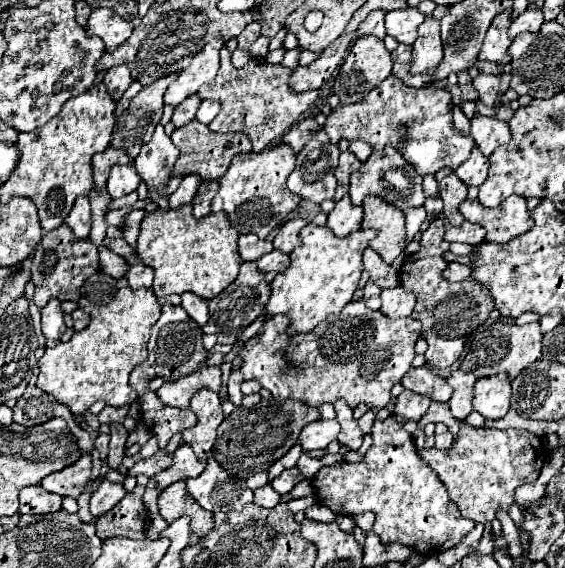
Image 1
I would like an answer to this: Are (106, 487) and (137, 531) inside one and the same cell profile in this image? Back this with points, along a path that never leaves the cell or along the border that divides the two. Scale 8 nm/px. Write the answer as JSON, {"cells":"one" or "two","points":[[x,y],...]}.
{"cells":"two","points":[[96,518],[113,509],[128,493]]}

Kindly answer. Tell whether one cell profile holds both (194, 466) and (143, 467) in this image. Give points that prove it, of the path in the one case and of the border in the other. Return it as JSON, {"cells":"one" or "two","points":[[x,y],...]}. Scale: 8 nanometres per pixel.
{"cells":"two","points":[[150,478],[171,465],[172,454],[182,445],[182,442]]}

